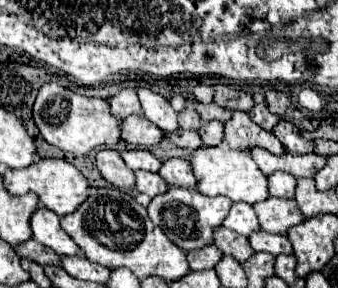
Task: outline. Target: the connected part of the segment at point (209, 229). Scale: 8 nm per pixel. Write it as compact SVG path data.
M171 187L169 193L159 195L149 205L149 217L153 225L161 227L163 233L183 251L203 249L205 245L213 243L213 231L223 225L233 201L229 197L207 197L201 195L197 189L183 189Z

